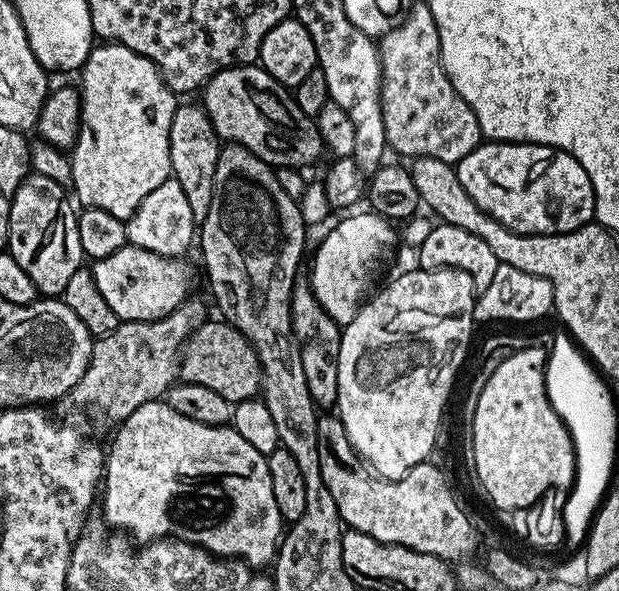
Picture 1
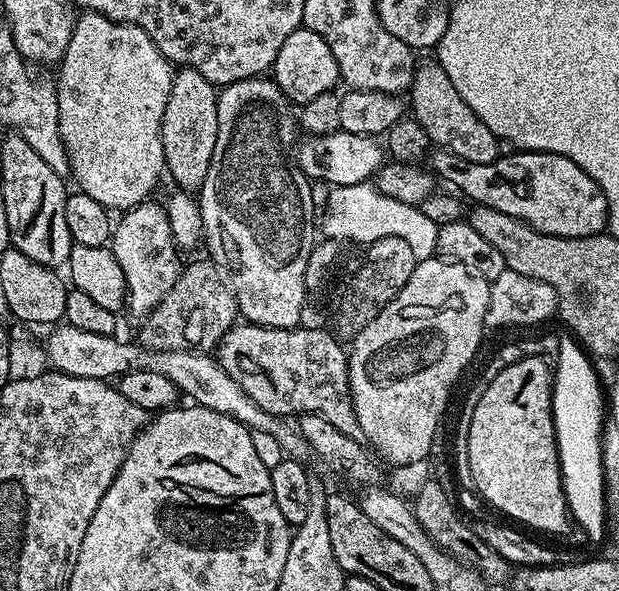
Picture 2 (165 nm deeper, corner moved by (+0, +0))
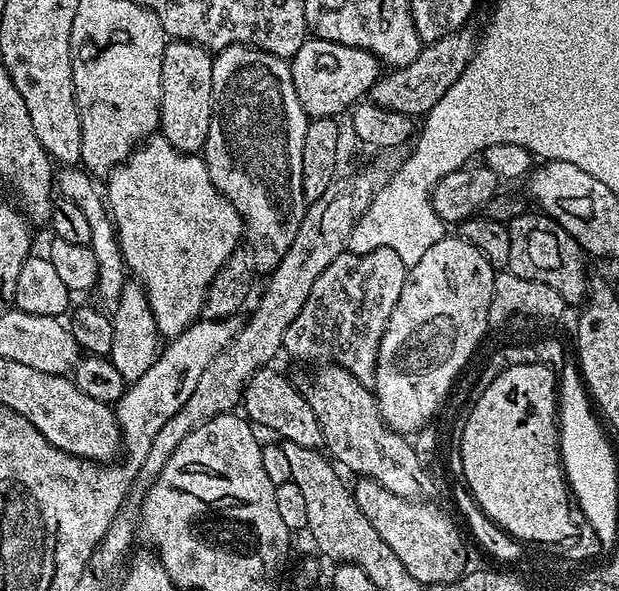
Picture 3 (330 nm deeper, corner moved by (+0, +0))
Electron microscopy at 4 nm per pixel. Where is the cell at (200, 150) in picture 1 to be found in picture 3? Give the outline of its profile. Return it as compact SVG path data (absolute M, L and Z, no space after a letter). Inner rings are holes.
M172 40L164 45L159 131L180 152L199 153L206 134L210 134L213 59L213 53L191 40Z

